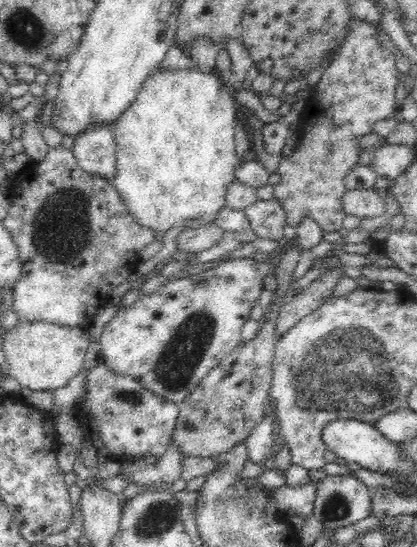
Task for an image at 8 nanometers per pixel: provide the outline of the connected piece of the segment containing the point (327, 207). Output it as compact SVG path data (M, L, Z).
M352 18L343 48L313 86L312 96L305 100L307 107L296 131L300 142L291 156L283 157L279 162L276 173L281 179L273 185L274 198L284 209L290 226L296 226L304 217L314 217L326 232L343 227L347 215L341 203L342 195L347 191L344 179L363 151L357 139L372 132L373 124L378 120L396 114L394 94L399 72L393 52L376 41L376 29L371 23Z

